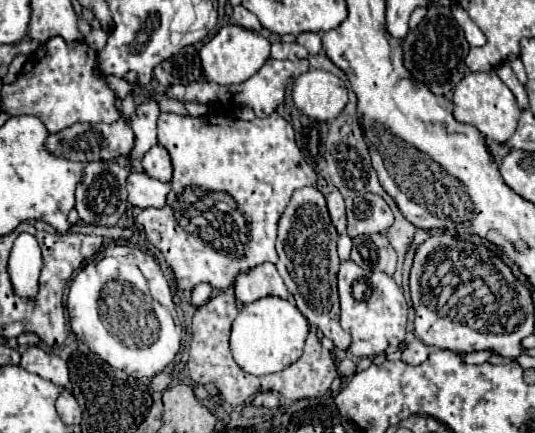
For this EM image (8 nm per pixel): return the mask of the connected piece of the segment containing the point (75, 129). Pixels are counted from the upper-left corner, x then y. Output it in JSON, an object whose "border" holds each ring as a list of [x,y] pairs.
{"border":[[[128,94],[122,102],[122,114],[114,124],[74,124],[58,134],[50,134],[46,140],[46,146],[50,148],[50,152],[54,152],[56,156],[68,158],[68,160],[80,160],[80,162],[90,162],[90,160],[114,160],[120,156],[128,156],[134,148],[134,132],[128,124],[130,116],[136,110],[134,104],[134,96]]]}

